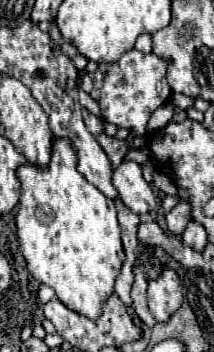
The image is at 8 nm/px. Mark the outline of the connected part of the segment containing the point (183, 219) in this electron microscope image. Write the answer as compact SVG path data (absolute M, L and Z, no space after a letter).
M184 199L180 201L170 213L166 213L166 223L168 223L168 231L174 235L180 235L186 227L186 223L190 221L192 215L192 205Z

